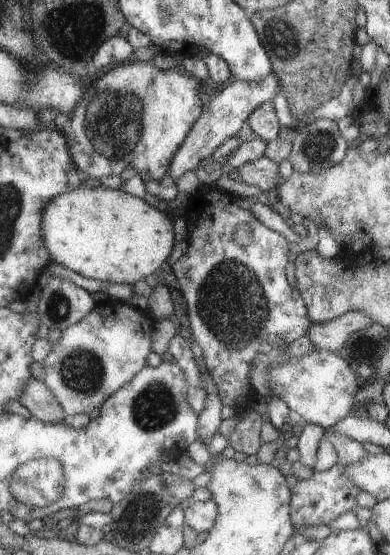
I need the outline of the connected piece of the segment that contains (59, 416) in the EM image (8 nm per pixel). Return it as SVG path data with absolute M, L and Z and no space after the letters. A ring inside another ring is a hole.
M31 377L22 388L22 395L18 400L33 416L46 422L63 422L70 419L42 379Z

